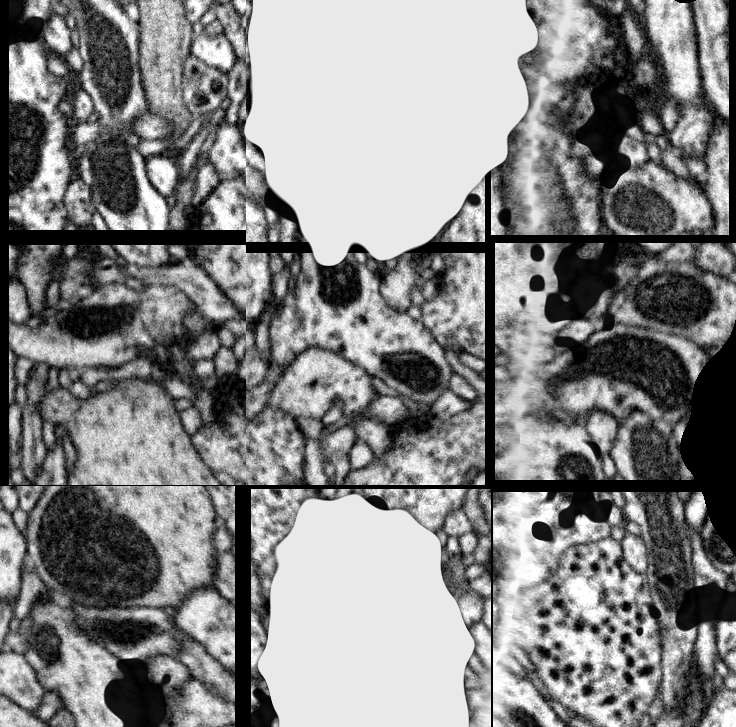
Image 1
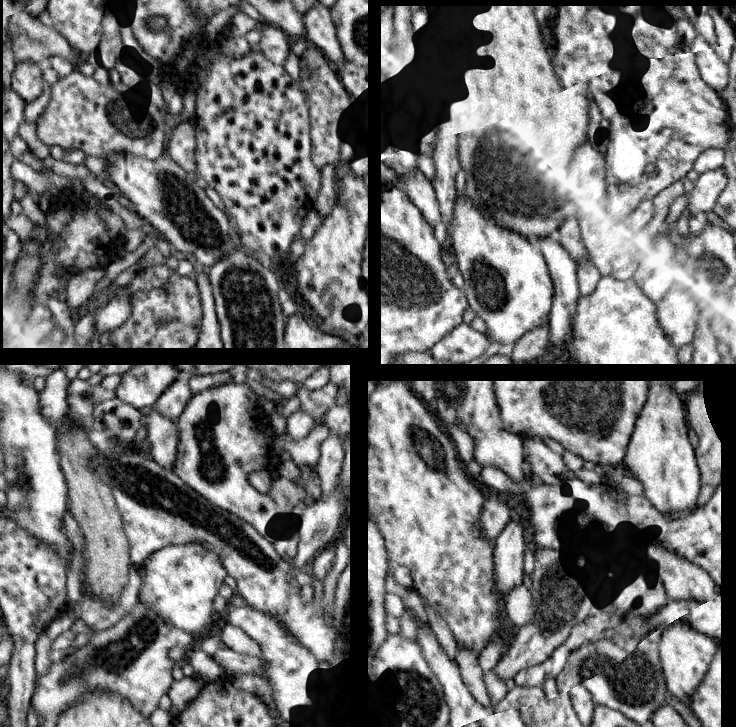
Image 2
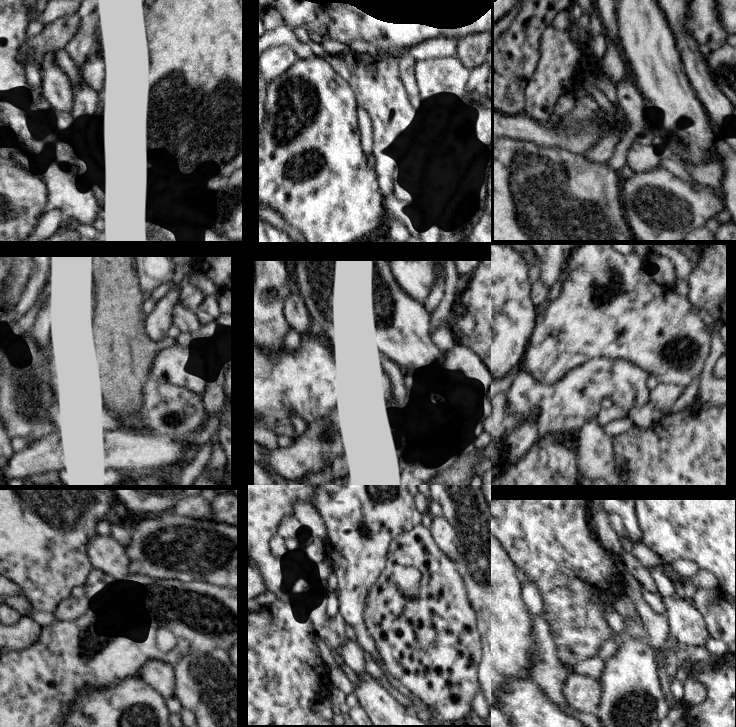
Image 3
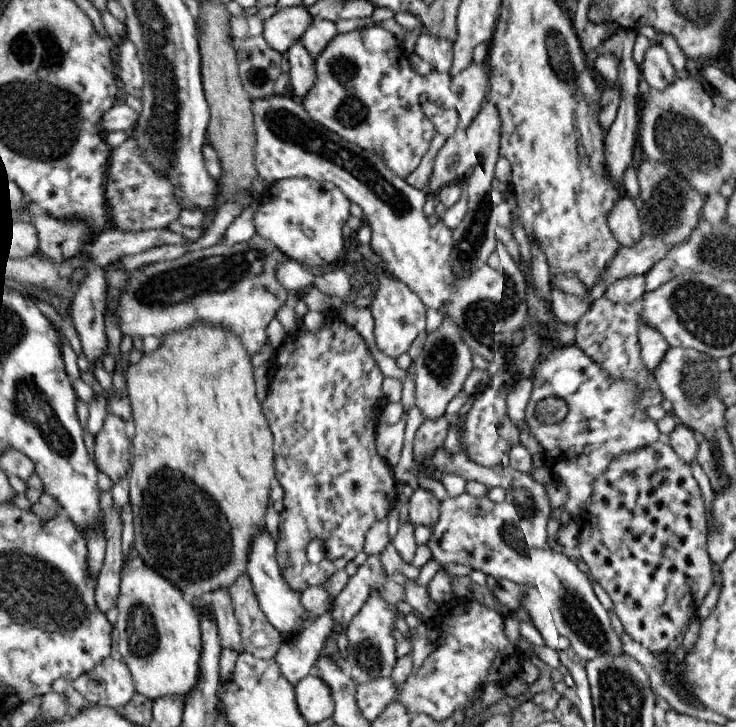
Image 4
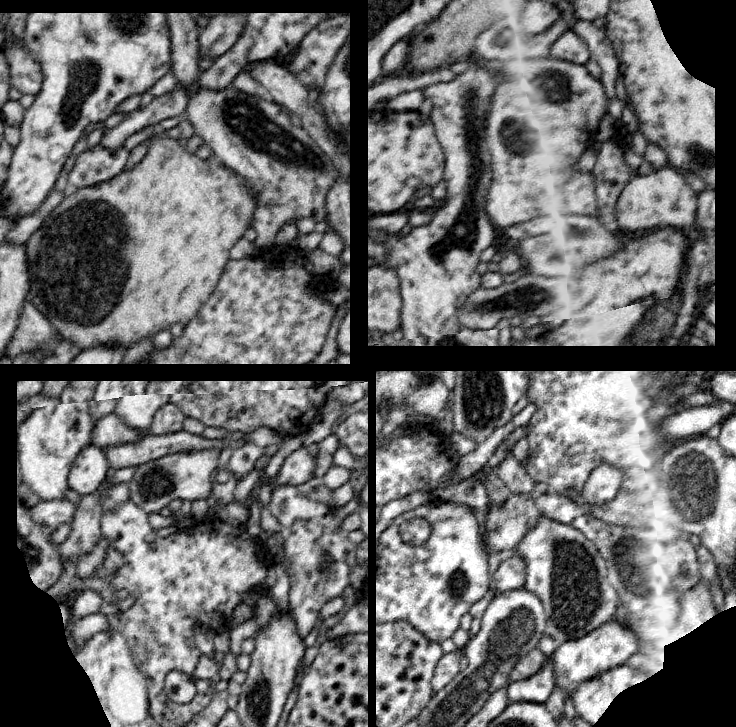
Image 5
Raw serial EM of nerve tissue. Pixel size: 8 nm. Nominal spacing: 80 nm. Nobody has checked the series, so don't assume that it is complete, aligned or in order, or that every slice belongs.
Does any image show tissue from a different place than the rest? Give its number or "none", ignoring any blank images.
none

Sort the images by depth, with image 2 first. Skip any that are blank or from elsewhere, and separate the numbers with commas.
2, 4, 5, 1, 3

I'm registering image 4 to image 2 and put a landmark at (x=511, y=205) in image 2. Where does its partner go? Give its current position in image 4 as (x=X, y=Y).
(x=174, y=548)

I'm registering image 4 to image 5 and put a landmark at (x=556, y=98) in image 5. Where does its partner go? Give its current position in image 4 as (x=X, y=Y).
(x=353, y=69)

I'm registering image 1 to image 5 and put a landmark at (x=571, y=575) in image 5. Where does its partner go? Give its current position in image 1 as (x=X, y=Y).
(x=637, y=364)

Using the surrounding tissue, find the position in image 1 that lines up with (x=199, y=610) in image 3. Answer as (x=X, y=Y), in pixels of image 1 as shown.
(x=660, y=371)

